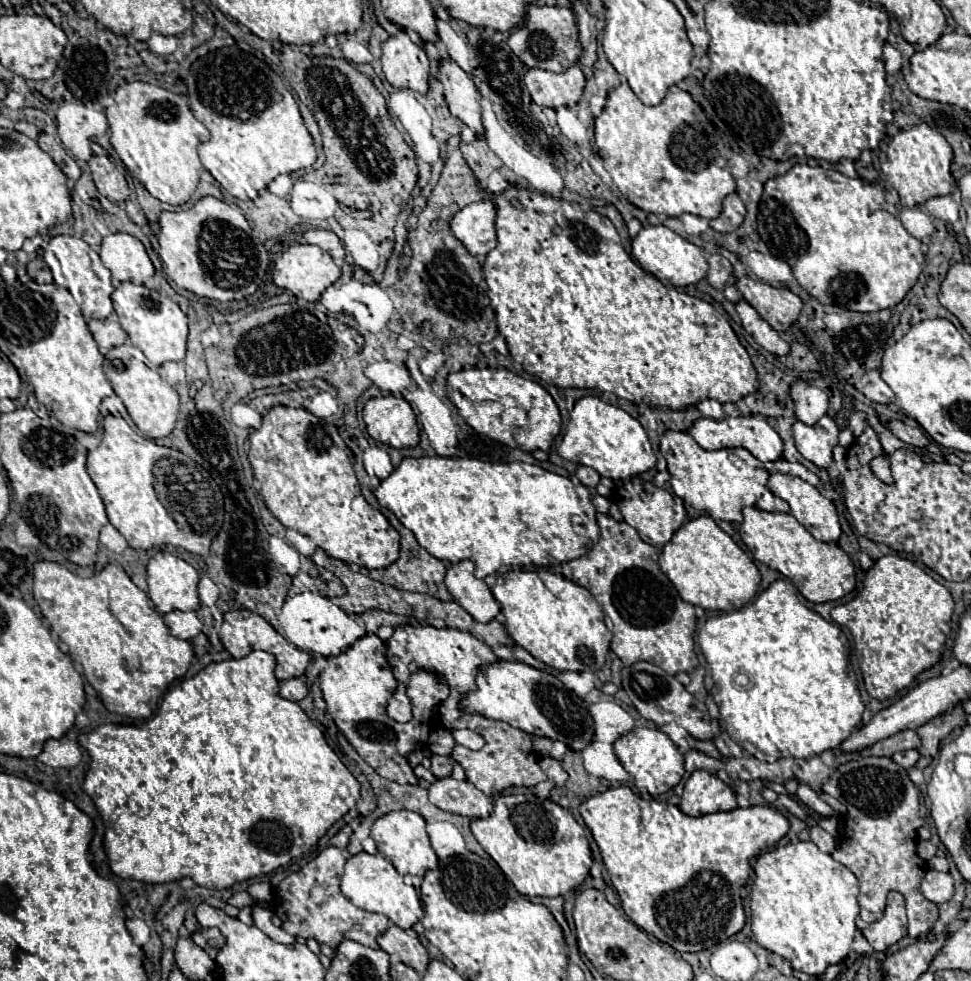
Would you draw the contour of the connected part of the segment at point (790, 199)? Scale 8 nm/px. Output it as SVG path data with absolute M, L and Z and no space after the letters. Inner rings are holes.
M794 165L786 175L764 183L764 193L758 211L758 233L770 253L784 259L804 291L824 305L838 305L850 311L870 313L898 305L914 287L922 273L924 253L922 243L912 237L896 217L888 211L884 191L876 183L850 179L836 169Z

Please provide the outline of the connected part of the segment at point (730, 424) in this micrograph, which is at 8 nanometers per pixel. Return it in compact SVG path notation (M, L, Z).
M762 415L750 417L726 417L726 419L698 419L690 429L690 435L702 449L724 449L724 447L744 447L760 461L776 461L782 457L782 439L780 435L768 425Z

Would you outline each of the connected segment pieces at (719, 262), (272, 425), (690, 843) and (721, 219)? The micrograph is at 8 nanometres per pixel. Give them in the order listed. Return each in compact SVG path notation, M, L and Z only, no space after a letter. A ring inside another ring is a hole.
M710 255L708 257L708 265L710 265L710 269L708 269L708 283L712 285L712 287L716 287L716 289L722 289L724 287L724 283L730 279L730 275L732 275L732 265L730 265L730 261L726 259L726 257L722 257L722 255Z
M276 405L262 417L262 427L250 433L250 451L248 459L252 465L254 477L260 481L260 495L266 507L272 511L278 521L306 537L310 537L320 549L332 559L346 563L356 563L366 569L384 569L392 565L400 555L400 533L390 525L390 521L366 503L358 479L348 457L348 447L342 441L336 425L312 415L310 411L298 407Z
M624 785L586 799L580 815L598 843L624 913L676 951L704 951L744 927L740 887L750 877L750 861L790 831L788 817L770 805L690 817L676 805L648 803Z
M730 193L726 199L724 199L724 209L722 213L710 221L710 227L714 231L722 231L722 233L728 233L728 231L734 231L738 229L738 225L744 221L744 215L746 215L746 209L744 209L744 203L740 201L740 197L736 193Z

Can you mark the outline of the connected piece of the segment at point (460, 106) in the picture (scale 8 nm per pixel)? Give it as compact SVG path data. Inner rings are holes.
M446 59L440 65L438 79L444 85L444 97L450 107L450 113L458 117L464 125L468 125L476 137L482 137L484 135L480 107L482 95L470 81L470 77L452 59Z

